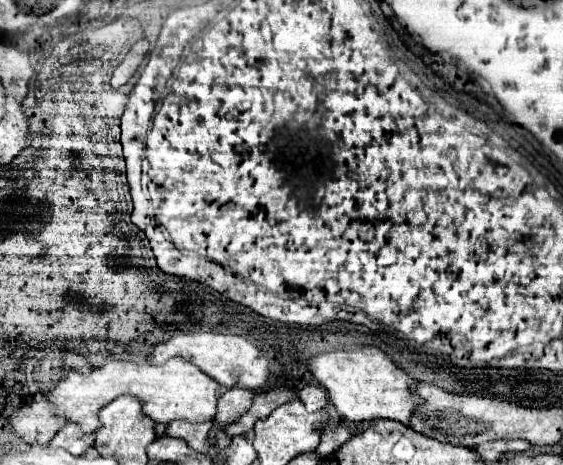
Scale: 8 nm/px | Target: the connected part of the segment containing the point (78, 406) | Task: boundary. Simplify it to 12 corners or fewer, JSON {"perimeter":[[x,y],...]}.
{"perimeter":[[175,357],[69,373],[45,399],[83,433],[121,395],[155,423],[213,421],[221,385]]}

